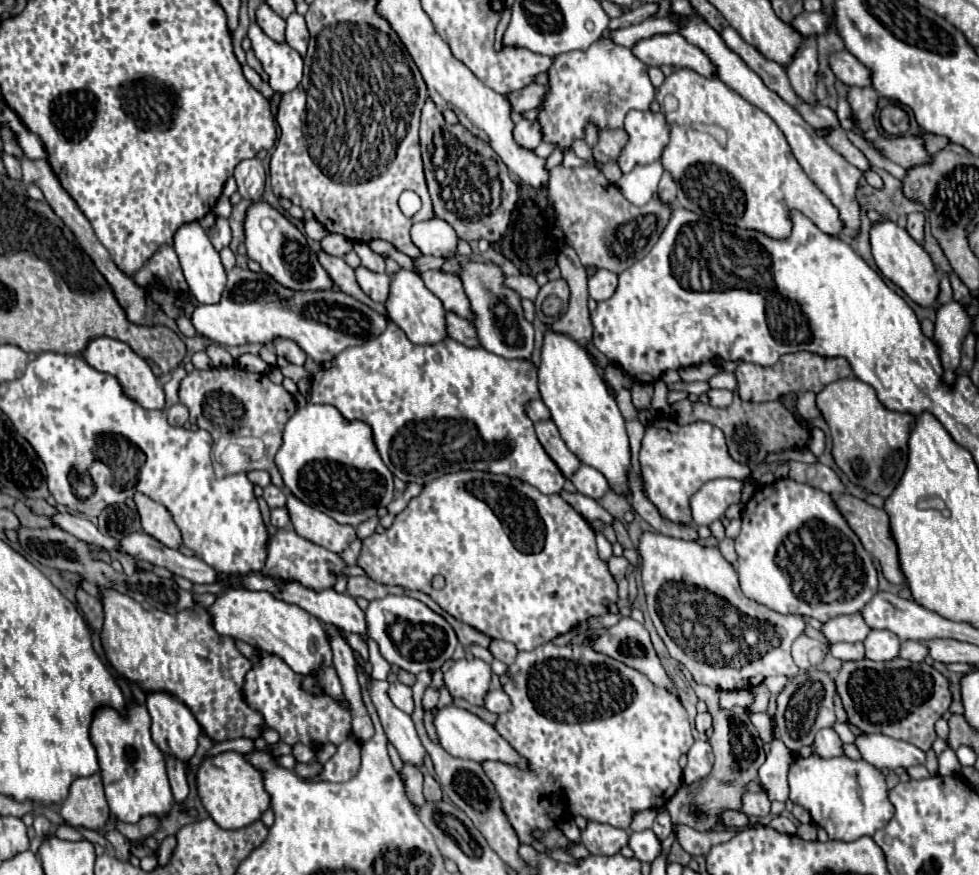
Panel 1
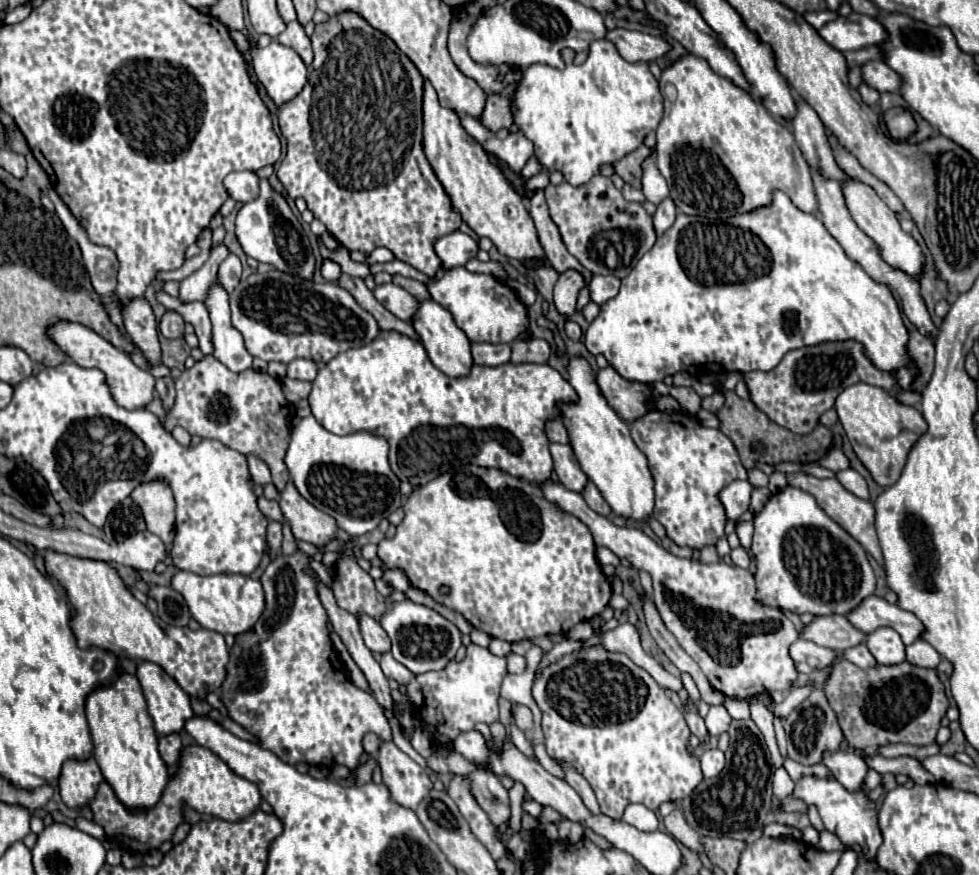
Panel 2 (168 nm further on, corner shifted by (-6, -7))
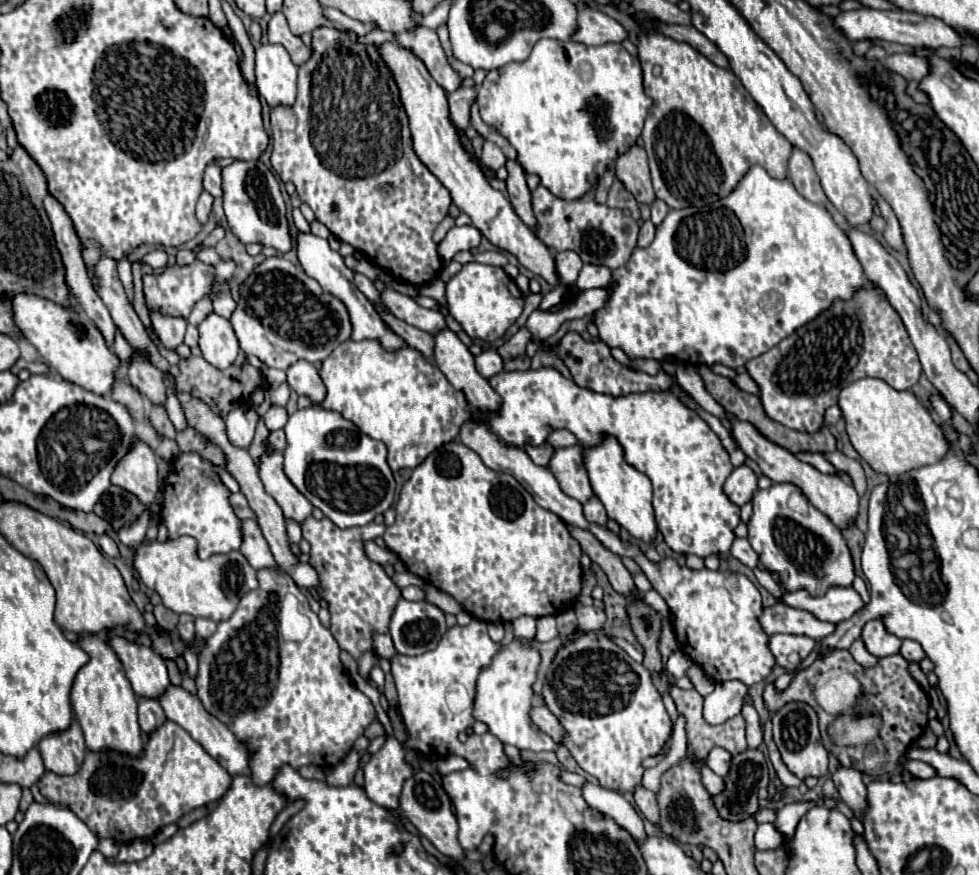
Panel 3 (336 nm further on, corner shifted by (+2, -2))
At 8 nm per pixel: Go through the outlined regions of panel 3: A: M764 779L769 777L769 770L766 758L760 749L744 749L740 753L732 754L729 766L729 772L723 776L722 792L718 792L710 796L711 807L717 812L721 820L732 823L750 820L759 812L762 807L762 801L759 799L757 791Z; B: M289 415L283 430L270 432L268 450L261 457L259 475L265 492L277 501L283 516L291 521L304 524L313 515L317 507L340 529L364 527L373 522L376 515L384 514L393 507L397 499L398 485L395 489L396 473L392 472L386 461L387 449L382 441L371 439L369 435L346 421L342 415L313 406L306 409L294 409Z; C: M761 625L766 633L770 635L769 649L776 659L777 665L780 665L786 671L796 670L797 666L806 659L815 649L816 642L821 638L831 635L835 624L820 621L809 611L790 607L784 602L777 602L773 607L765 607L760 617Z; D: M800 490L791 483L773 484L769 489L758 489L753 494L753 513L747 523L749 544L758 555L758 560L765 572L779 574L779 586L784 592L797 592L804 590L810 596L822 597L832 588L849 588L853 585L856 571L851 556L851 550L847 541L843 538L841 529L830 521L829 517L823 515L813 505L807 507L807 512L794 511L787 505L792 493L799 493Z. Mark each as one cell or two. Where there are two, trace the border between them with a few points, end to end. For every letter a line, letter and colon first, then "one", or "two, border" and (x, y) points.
A: one
B: two, border (283, 429), (285, 435), (285, 446), (282, 450), (284, 474), (313, 507)
C: two, border (770, 635), (775, 633), (805, 634), (816, 641)
D: one

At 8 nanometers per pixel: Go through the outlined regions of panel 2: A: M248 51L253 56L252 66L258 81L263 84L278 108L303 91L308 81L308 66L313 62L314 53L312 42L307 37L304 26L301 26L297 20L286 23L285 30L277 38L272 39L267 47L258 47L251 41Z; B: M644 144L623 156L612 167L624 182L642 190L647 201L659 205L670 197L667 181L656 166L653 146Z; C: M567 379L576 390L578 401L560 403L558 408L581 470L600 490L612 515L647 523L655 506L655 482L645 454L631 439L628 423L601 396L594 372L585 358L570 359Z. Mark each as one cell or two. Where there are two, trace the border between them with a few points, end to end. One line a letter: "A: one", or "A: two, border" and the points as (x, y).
A: two, border (273, 39), (290, 47), (307, 67)
B: two, border (652, 151), (641, 163), (642, 189)
C: one

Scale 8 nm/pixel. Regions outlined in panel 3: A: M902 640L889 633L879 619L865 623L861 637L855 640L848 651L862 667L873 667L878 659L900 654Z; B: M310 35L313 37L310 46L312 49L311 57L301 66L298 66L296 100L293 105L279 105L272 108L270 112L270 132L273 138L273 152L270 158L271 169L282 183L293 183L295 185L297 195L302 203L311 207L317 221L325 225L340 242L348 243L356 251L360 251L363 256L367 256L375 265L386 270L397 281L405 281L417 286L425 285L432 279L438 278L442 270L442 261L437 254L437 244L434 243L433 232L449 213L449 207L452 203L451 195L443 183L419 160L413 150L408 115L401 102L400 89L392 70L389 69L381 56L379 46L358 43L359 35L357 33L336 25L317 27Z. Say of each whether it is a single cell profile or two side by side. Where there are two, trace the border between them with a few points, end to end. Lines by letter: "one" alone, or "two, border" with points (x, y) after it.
A: two, border (861, 638), (864, 646), (878, 658)
B: one

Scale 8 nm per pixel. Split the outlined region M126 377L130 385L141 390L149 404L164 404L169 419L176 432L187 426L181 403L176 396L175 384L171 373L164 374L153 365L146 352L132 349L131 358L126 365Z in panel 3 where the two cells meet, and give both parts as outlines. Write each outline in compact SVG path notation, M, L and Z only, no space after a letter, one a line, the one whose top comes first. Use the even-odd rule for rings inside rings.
M132 349L131 358L126 365L126 377L130 385L141 390L149 404L165 404L166 385L164 372L153 365L146 352Z
M171 373L164 374L164 382L166 385L166 401L164 407L167 409L167 414L169 415L169 419L171 419L176 432L179 432L182 431L182 429L185 429L187 421L183 408L181 408L181 403L176 396L173 375L171 375Z

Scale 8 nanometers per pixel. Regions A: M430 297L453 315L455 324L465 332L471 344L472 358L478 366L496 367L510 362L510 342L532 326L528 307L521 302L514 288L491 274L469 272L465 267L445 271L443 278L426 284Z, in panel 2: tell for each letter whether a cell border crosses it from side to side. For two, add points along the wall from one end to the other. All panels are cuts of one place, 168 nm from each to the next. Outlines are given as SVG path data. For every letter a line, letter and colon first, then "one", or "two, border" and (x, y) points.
A: two, border (472, 343), (475, 341), (489, 341), (491, 343), (503, 342), (509, 344)

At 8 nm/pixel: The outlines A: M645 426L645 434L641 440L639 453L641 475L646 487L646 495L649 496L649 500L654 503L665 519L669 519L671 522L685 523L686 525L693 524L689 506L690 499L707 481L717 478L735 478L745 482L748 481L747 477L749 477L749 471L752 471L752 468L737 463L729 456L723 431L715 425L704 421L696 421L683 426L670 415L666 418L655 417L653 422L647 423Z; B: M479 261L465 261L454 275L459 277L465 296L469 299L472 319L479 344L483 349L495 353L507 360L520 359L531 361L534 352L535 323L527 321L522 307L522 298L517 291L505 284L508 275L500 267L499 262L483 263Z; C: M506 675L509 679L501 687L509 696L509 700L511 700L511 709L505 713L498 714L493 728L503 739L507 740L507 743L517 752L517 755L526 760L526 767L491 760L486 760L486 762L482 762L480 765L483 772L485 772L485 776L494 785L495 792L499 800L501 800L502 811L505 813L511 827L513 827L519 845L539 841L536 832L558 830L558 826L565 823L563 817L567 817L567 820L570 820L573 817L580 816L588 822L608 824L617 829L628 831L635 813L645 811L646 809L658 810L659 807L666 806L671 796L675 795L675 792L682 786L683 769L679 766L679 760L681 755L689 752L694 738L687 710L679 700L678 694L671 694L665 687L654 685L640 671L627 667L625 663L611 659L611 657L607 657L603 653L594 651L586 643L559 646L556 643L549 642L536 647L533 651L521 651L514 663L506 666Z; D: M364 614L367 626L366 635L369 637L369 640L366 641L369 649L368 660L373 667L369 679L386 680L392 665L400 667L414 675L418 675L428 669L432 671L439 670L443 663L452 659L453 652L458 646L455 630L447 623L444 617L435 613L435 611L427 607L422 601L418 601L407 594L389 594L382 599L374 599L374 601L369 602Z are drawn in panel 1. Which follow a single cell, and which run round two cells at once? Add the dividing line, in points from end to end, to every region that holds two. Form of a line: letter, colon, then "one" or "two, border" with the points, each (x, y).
A: one
B: one
C: one
D: two, border (369, 638), (376, 644), (380, 654), (391, 665)

